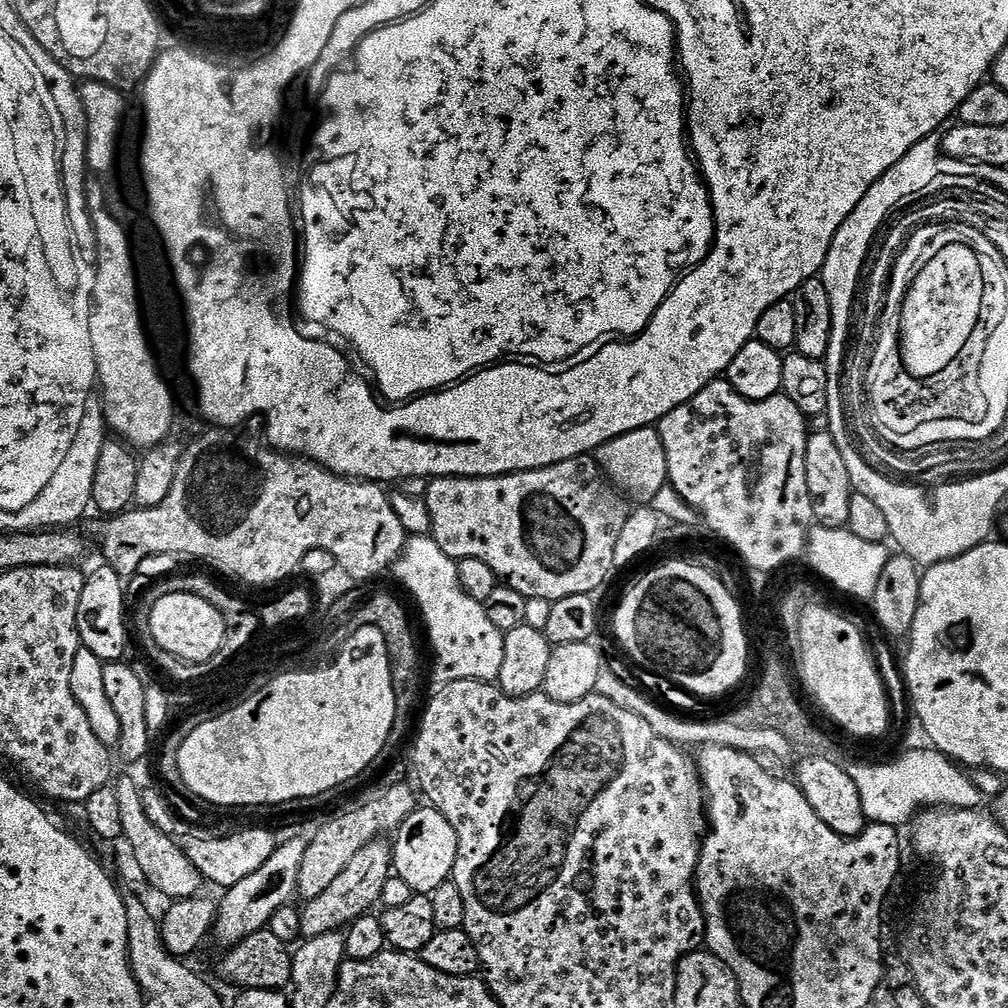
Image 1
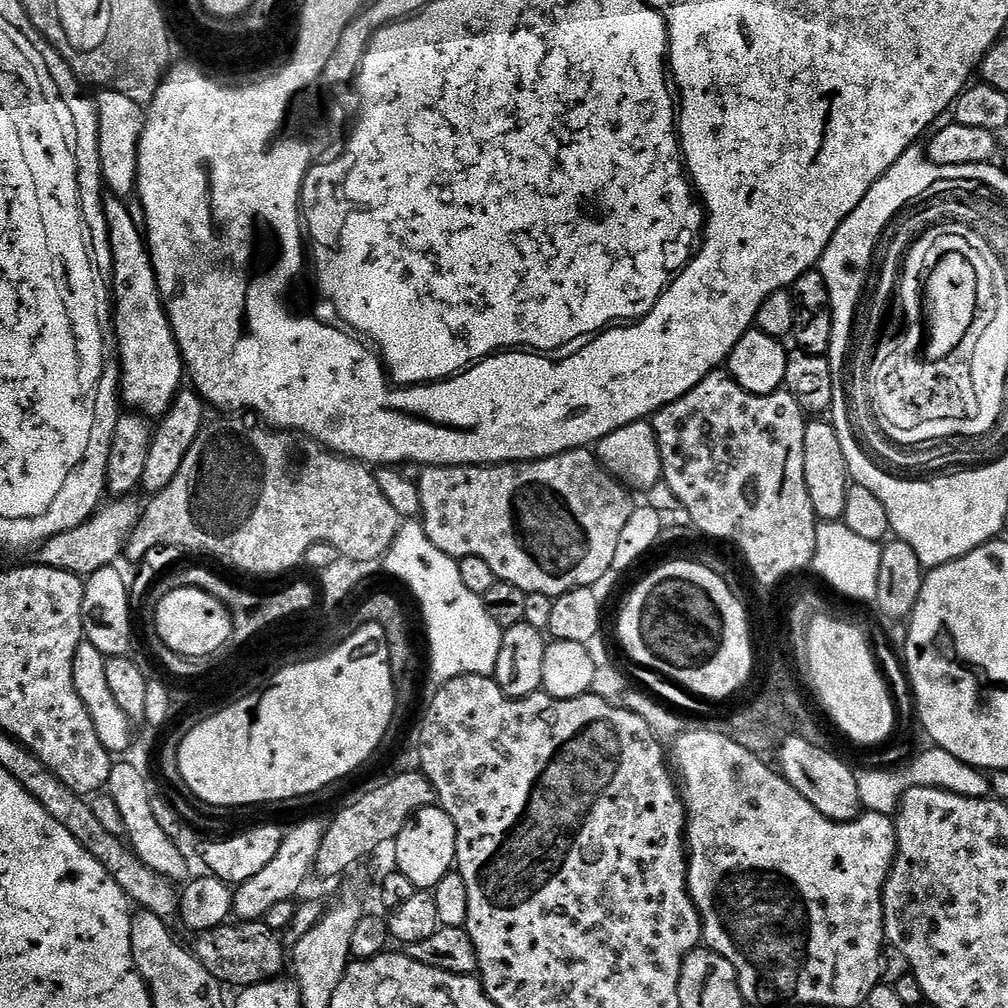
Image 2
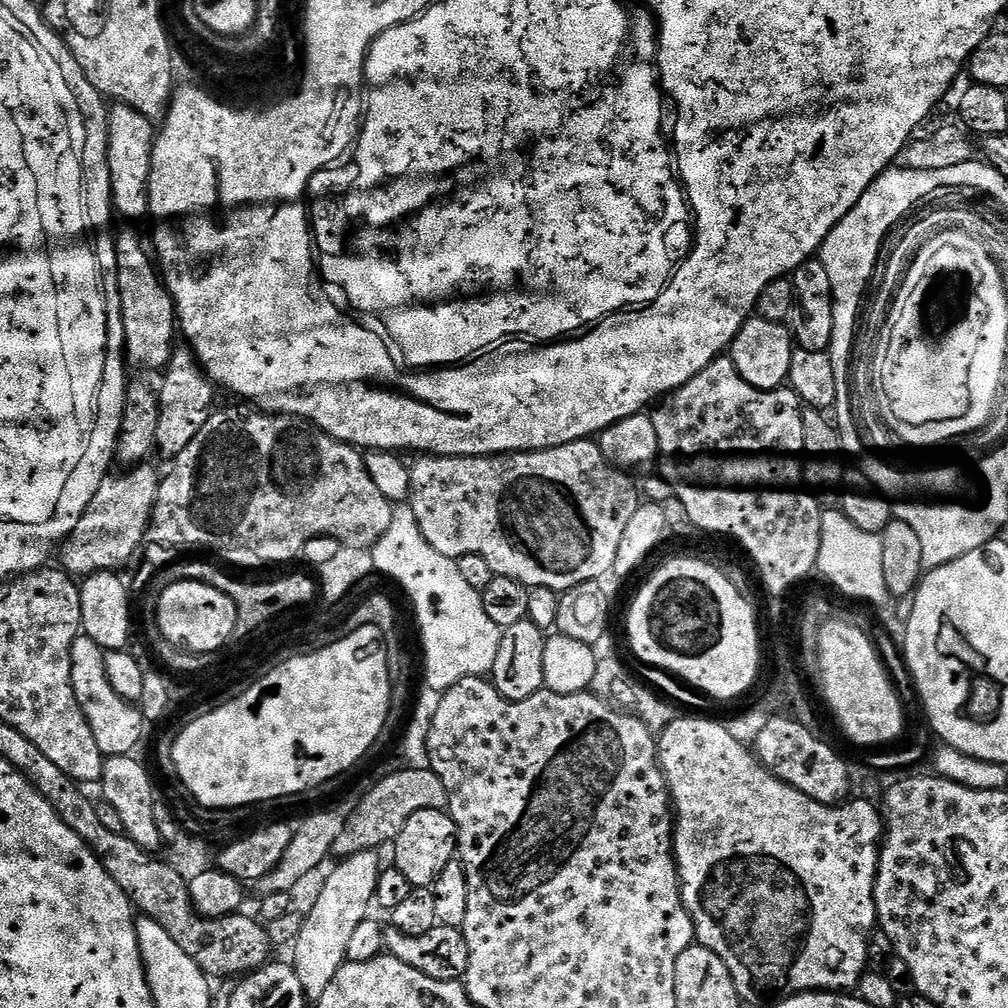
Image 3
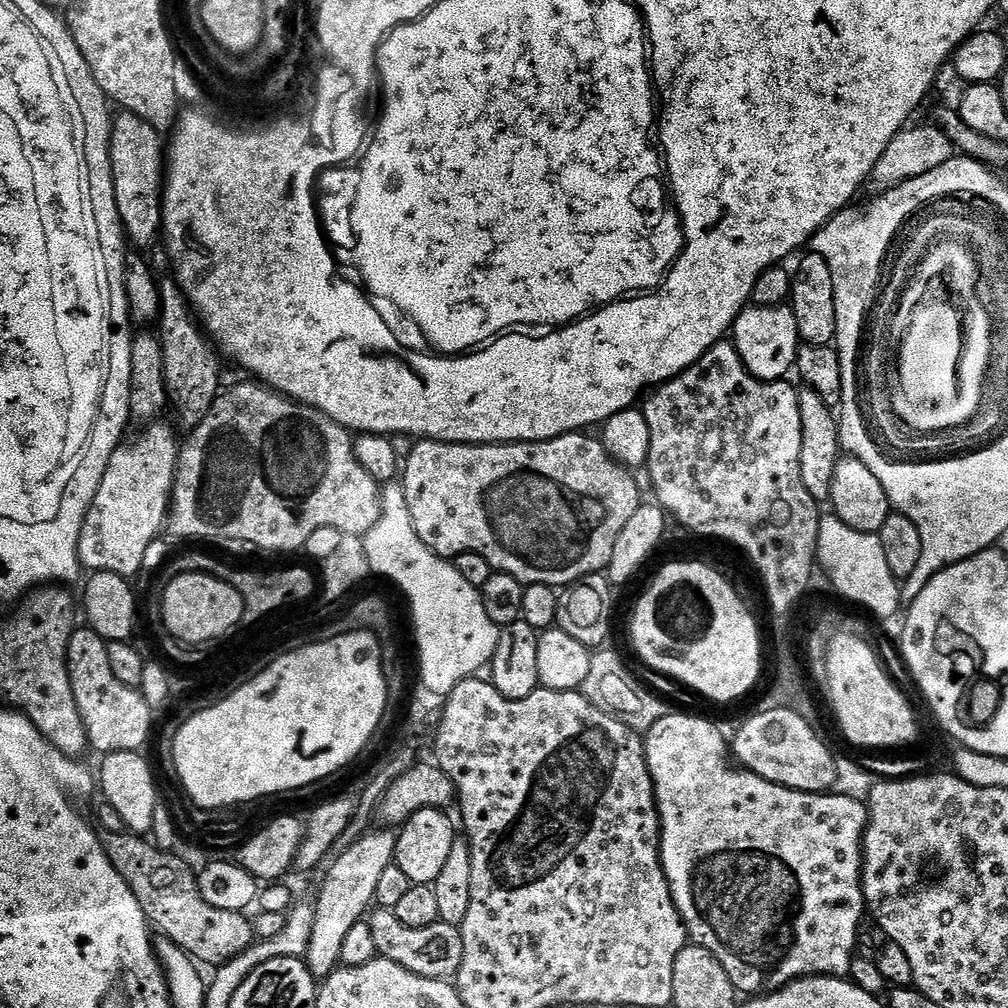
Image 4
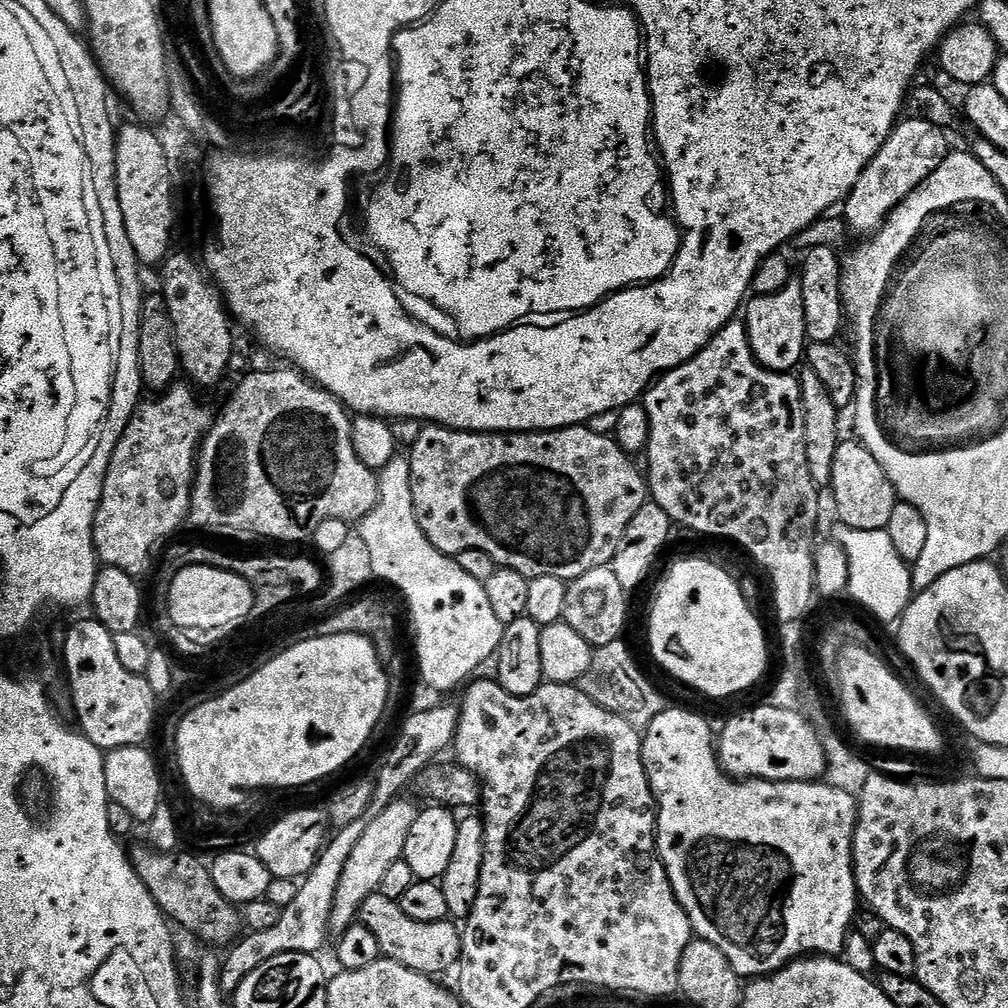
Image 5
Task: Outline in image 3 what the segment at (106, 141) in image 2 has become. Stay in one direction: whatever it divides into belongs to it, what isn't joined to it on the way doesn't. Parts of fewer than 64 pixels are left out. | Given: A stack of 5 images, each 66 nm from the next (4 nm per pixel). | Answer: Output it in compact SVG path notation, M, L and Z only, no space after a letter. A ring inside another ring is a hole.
M113 103L108 108L108 158L110 172L110 186L112 187L112 206L117 213L125 216L125 221L136 222L143 216L149 215L148 211L148 183L152 169L152 148L156 145L157 129L153 121L147 120L141 112L134 110L129 104Z

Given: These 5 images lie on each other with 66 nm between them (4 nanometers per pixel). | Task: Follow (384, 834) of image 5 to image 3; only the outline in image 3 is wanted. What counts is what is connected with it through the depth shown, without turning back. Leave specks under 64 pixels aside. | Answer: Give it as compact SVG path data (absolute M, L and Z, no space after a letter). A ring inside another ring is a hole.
M363 852L353 856L345 856L340 864L324 880L308 917L303 917L300 933L291 949L291 963L294 965L298 978L302 978L302 990L306 990L309 1001L315 1002L334 982L334 974L347 959L346 945L354 930L363 920L369 919L368 907L373 907L376 899L376 887L382 871L379 855L376 852Z

